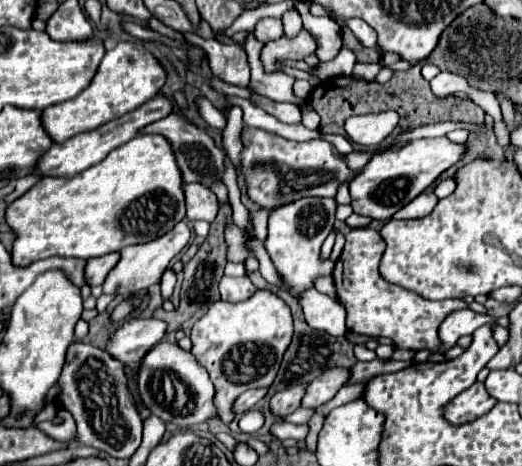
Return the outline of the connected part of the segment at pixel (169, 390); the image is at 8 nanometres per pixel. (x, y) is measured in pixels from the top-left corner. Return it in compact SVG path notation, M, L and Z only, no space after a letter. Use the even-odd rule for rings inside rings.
M160 341L148 351L140 367L138 387L140 387L140 399L144 401L144 405L166 423L192 427L192 425L206 423L210 419L220 417L214 405L216 389L210 381L208 371L196 361L196 357L190 351L180 349L176 343ZM170 377L178 377L182 383L170 383Z

